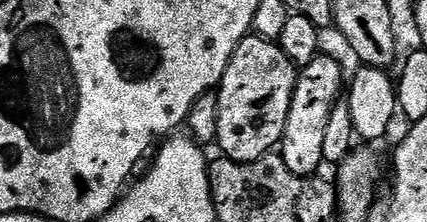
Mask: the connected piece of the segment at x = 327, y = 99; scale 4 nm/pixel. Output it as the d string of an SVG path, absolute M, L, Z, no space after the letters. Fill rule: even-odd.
M320 55L312 63L301 66L294 82L294 94L280 142L280 156L288 163L288 171L301 177L313 177L323 168L324 134L328 128L328 119L335 105L339 104L344 93L342 65L334 57Z

